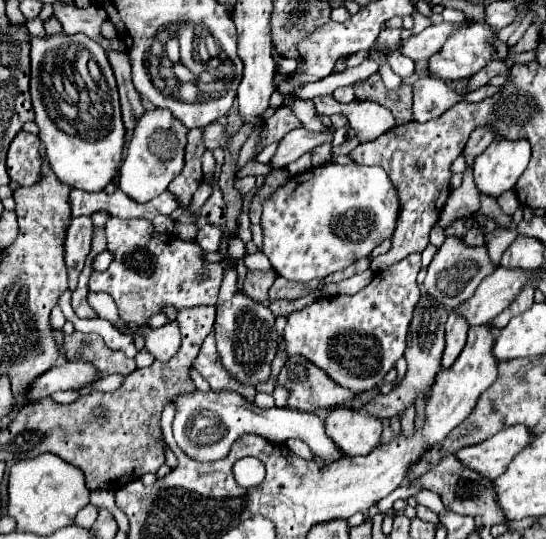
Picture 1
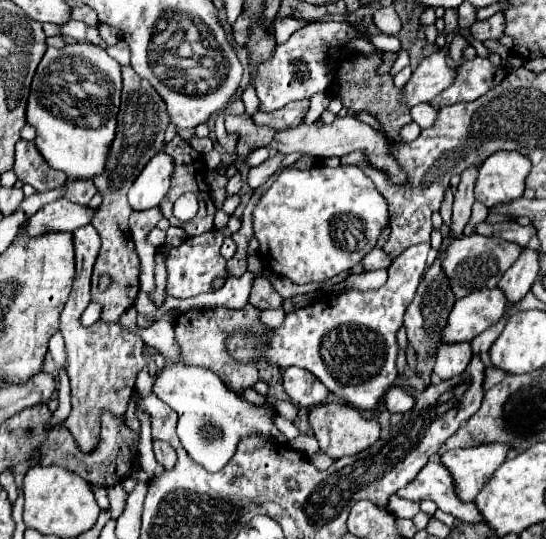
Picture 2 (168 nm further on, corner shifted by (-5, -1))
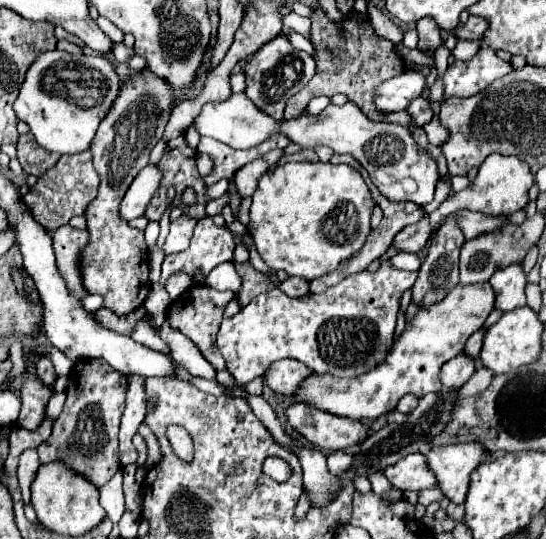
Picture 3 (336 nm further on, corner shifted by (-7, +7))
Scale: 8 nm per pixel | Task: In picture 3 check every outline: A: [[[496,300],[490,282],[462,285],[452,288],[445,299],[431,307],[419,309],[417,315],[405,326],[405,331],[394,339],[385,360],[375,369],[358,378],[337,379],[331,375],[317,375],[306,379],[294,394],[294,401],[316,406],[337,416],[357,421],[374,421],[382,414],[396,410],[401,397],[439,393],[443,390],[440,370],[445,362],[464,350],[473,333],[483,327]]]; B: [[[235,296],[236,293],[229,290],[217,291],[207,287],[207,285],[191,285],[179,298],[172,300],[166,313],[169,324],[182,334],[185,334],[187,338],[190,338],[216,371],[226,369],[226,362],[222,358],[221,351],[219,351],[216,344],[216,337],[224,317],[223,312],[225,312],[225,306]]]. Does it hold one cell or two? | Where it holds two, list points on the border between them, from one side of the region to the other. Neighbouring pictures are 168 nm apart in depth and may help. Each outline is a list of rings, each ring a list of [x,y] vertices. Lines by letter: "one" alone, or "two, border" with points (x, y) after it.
A: one
B: one

